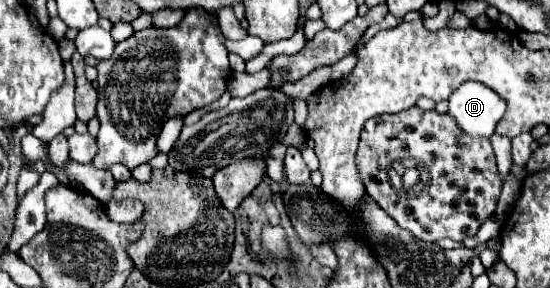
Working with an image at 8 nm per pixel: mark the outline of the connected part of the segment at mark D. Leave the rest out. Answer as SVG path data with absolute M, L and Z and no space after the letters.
M467 81L449 97L449 115L461 131L477 139L489 139L505 113L505 101L487 85Z

